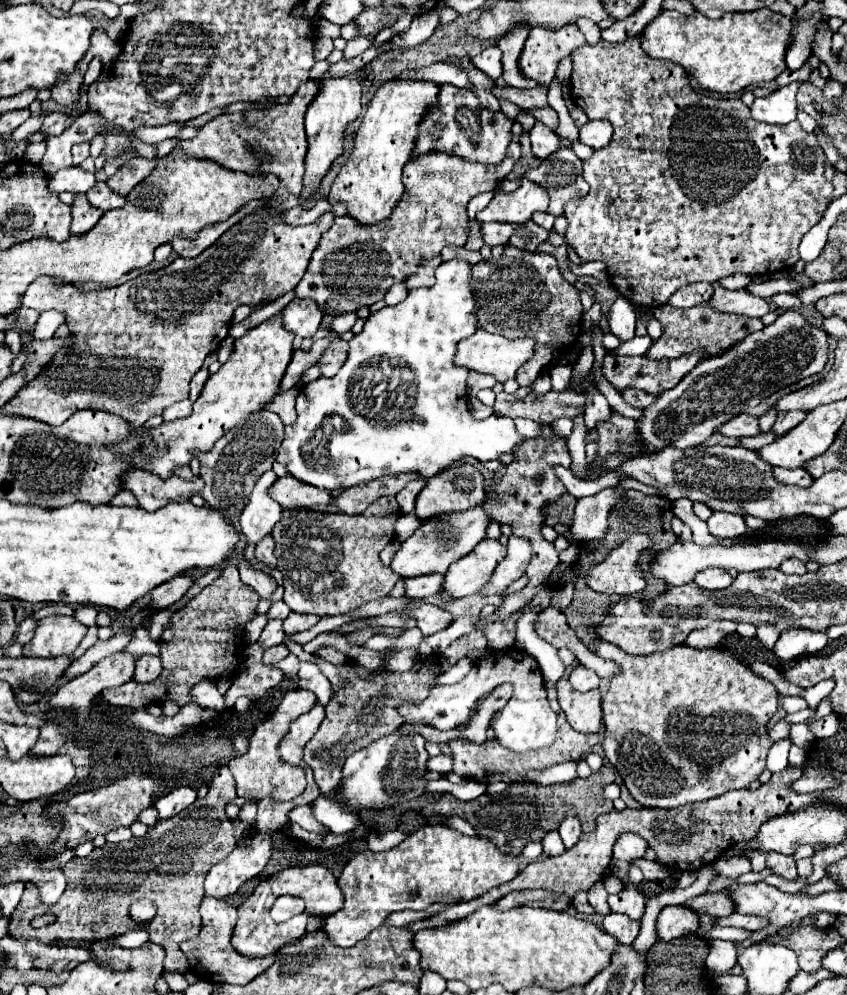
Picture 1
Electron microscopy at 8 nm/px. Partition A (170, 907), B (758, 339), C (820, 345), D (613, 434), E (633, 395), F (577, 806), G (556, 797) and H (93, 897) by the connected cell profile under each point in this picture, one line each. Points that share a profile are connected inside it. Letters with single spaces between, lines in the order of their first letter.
A H
B C
D
E
F G

